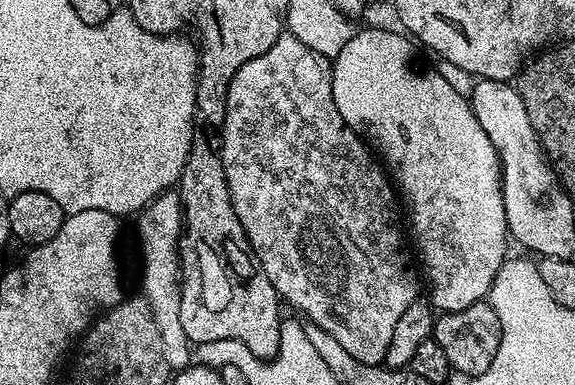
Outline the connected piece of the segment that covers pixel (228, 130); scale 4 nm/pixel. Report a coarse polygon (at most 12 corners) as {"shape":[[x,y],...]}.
{"shape":[[332,61],[227,88],[223,172],[278,299],[384,363],[418,301]]}

